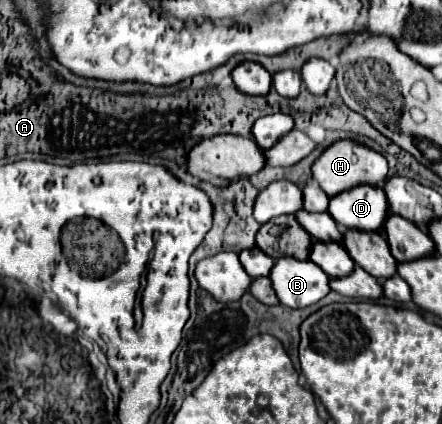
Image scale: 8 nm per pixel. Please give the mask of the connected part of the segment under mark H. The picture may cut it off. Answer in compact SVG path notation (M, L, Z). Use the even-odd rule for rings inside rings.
M338 140L330 144L312 164L312 176L328 196L334 196L356 184L382 186L386 180L386 174L388 174L386 158L380 152L374 152L372 148L360 142L352 142L352 140Z

